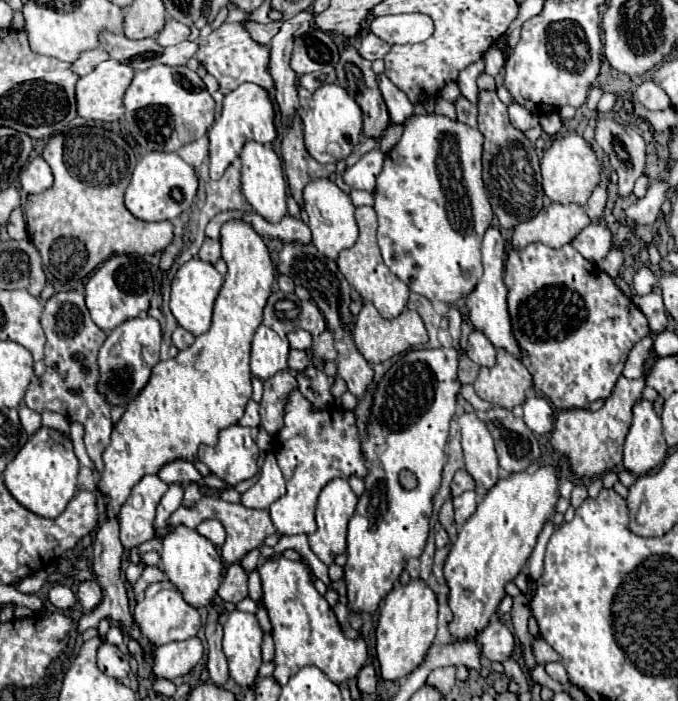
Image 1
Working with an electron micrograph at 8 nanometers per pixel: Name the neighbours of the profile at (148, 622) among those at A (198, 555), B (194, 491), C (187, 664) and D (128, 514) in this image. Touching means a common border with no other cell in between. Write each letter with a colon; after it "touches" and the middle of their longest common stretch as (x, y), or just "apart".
A: touches (181, 593)
B: apart
C: touches (176, 640)
D: apart

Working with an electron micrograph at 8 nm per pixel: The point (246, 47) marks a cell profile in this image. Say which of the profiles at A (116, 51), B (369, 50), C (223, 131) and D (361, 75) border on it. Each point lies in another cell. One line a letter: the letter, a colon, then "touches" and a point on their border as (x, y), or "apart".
A: apart
B: apart
C: touches (250, 82)
D: apart

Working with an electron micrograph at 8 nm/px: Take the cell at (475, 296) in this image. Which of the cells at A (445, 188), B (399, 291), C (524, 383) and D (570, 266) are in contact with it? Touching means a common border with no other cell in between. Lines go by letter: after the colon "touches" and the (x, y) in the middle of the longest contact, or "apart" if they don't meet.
A: touches (481, 261)
B: apart
C: touches (508, 351)
D: touches (507, 307)

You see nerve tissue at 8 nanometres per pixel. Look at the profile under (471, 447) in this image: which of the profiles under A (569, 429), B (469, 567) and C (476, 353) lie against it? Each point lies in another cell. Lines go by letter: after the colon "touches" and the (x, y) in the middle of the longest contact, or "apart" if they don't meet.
A: apart
B: touches (490, 487)
C: apart

